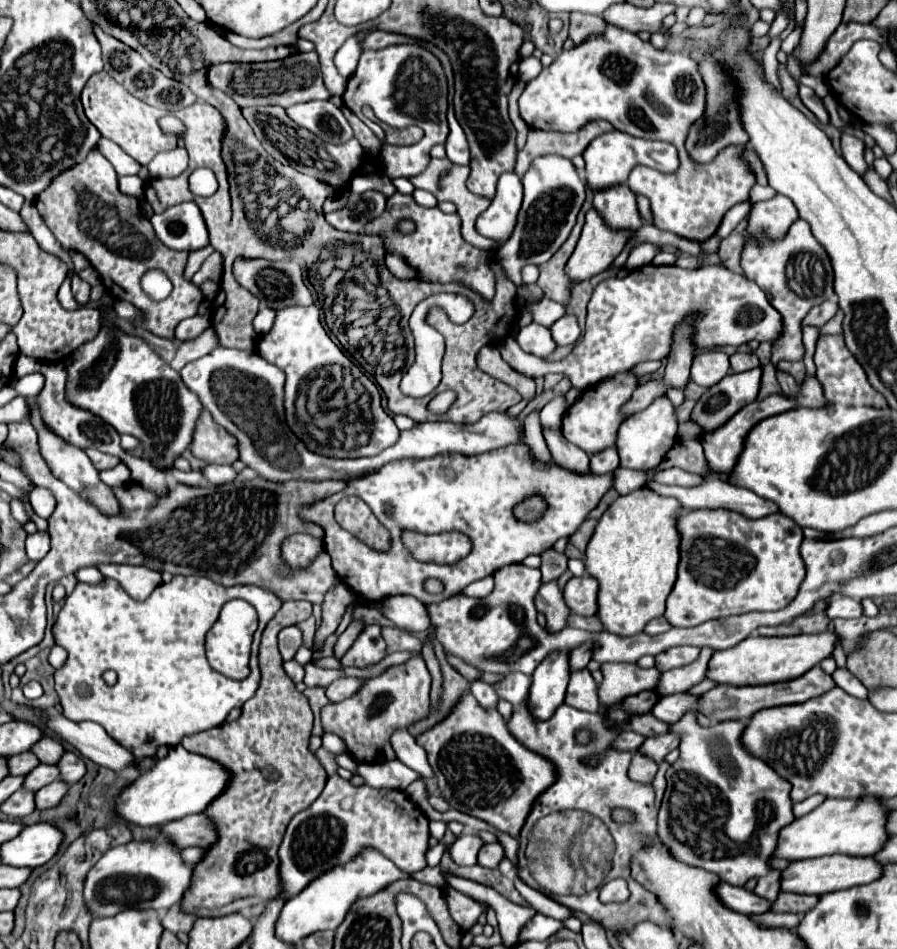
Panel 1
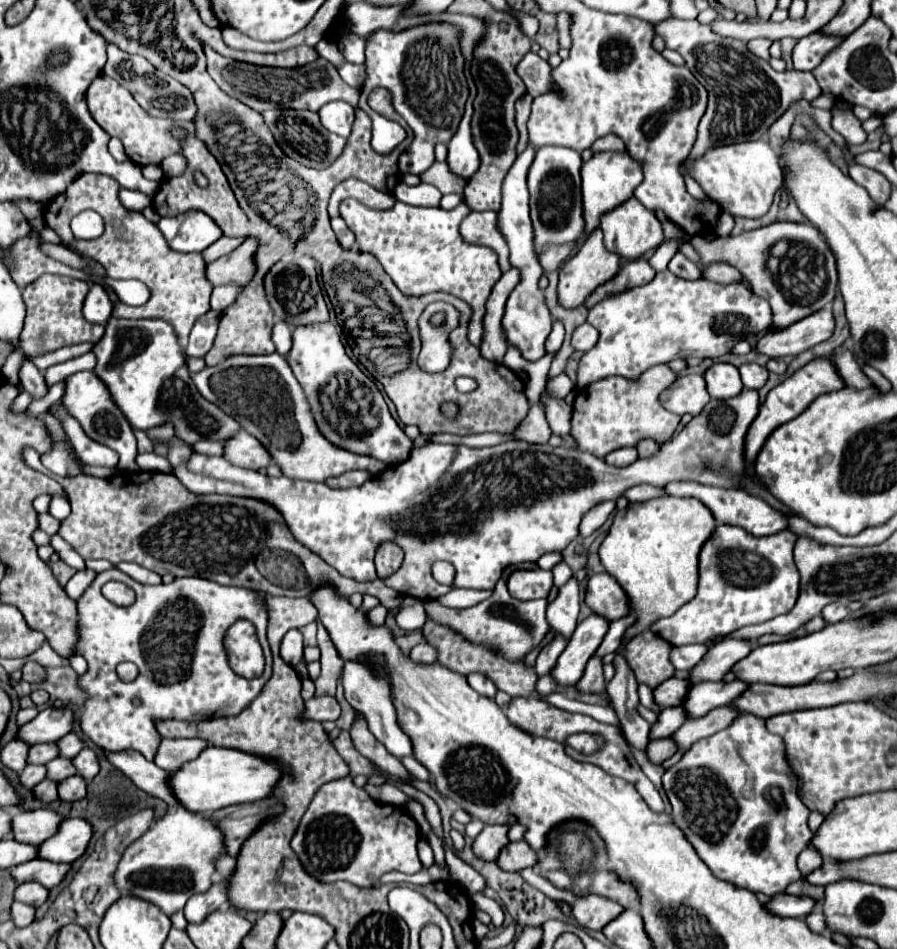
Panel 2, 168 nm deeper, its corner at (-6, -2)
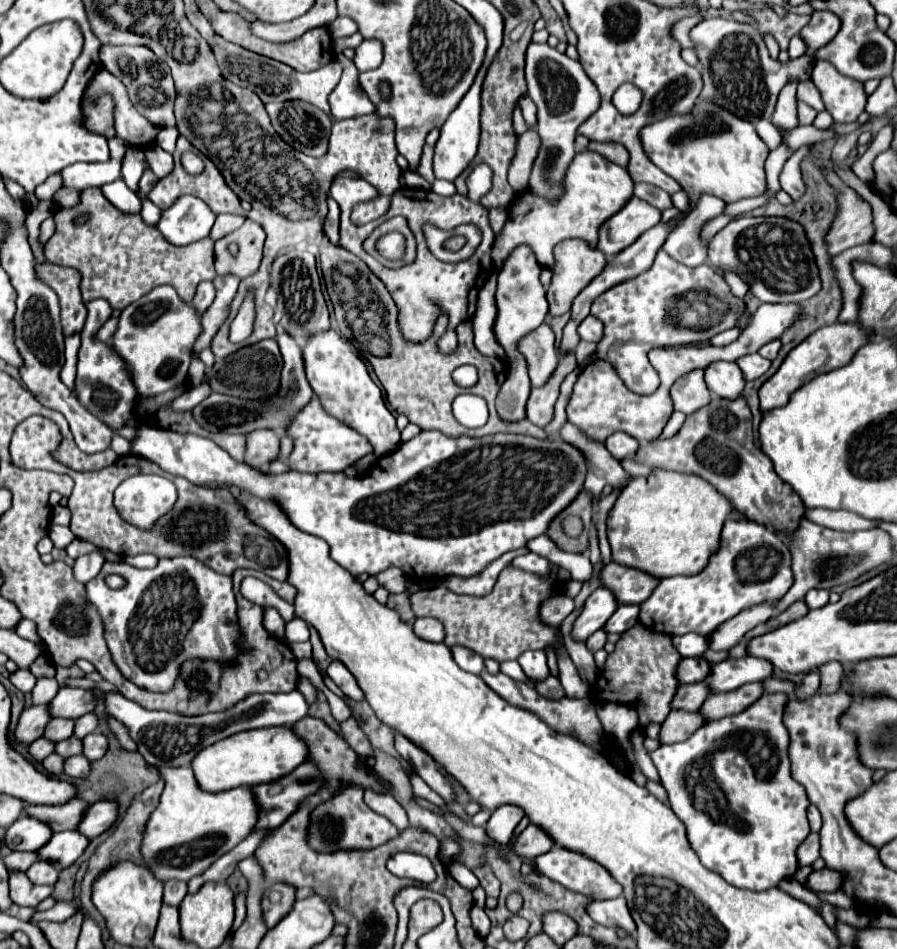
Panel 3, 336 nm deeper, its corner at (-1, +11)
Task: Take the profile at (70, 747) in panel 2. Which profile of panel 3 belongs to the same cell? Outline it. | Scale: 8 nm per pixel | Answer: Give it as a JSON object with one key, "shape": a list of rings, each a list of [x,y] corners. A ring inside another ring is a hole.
{"shape":[[[88,713],[88,715],[78,717],[78,719],[76,719],[74,737],[84,739],[86,735],[90,735],[90,733],[92,733],[92,731],[98,727],[98,723],[100,723],[100,719],[98,719],[98,715],[94,715],[94,713]]]}

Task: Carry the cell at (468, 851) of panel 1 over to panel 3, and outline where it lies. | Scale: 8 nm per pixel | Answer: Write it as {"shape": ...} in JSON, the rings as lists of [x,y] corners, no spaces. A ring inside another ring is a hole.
{"shape":[[[502,805],[492,813],[486,833],[498,843],[510,843],[514,837],[514,829],[524,815],[526,813],[516,805]]]}

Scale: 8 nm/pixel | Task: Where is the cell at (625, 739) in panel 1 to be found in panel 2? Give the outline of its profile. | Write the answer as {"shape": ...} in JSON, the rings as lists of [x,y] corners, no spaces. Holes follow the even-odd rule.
{"shape":[[[677,706],[677,708],[663,708],[661,714],[659,714],[659,720],[651,726],[649,740],[671,736],[683,722],[685,722],[685,710],[681,706]]]}

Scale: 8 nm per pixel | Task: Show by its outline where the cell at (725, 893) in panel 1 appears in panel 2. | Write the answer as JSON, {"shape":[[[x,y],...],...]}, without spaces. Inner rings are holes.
{"shape":[[[775,894],[767,904],[765,910],[773,916],[781,918],[805,918],[813,910],[811,898],[795,898],[789,894]]]}

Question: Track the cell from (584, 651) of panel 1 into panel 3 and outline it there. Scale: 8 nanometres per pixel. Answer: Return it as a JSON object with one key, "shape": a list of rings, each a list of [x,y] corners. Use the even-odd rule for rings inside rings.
{"shape":[[[618,605],[618,609],[608,619],[608,623],[604,625],[604,629],[608,633],[624,633],[632,625],[638,623],[638,613],[640,613],[638,605]]]}

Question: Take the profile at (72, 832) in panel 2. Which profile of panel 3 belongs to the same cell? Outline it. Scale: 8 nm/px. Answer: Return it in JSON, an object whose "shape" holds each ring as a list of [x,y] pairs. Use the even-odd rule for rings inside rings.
{"shape":[[[98,801],[98,803],[90,805],[78,831],[86,833],[86,837],[94,839],[100,833],[104,833],[106,829],[110,829],[116,823],[116,819],[118,819],[118,803],[116,801]]]}

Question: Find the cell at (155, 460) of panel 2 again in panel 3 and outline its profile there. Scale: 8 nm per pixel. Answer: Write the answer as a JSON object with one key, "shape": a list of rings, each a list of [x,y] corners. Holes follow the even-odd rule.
{"shape":[[[114,435],[110,449],[114,449],[118,455],[128,455],[130,453],[130,441],[120,437],[120,435]]]}

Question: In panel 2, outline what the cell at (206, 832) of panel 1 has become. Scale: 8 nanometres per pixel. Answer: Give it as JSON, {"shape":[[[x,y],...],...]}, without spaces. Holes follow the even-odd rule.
{"shape":[[[265,798],[259,802],[249,804],[233,804],[221,810],[215,810],[211,816],[207,816],[211,822],[219,822],[219,830],[223,832],[223,844],[227,854],[233,858],[239,852],[239,846],[245,842],[245,838],[267,818],[279,814],[281,806],[275,802],[275,798]]]}

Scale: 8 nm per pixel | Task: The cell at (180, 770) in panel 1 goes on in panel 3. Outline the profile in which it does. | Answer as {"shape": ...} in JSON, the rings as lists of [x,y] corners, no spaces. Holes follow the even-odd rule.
{"shape":[[[292,727],[250,729],[250,731],[236,733],[232,737],[226,737],[210,745],[210,749],[204,749],[202,753],[198,753],[198,757],[192,763],[192,769],[202,789],[222,791],[238,785],[254,787],[254,785],[284,777],[286,773],[294,771],[300,763],[304,763],[308,755],[310,751],[306,741],[298,733],[294,733]]]}

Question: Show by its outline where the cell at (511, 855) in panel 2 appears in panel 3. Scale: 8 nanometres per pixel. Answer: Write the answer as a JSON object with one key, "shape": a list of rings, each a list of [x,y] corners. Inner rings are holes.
{"shape":[[[530,823],[530,825],[514,839],[512,845],[514,845],[514,851],[516,851],[520,857],[524,857],[524,859],[534,859],[534,857],[538,857],[538,855],[550,851],[552,845],[554,845],[554,841],[550,839],[550,835],[548,835],[544,829],[540,829],[538,825]]]}

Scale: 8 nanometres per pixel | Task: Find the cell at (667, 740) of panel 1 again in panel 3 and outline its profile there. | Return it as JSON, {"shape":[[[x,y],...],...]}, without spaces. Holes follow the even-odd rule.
{"shape":[[[748,683],[742,685],[734,691],[728,693],[712,693],[710,701],[706,701],[706,705],[702,705],[700,713],[706,719],[722,719],[728,715],[736,715],[742,709],[746,709],[748,705],[752,705],[754,701],[758,701],[764,693],[764,683]]]}

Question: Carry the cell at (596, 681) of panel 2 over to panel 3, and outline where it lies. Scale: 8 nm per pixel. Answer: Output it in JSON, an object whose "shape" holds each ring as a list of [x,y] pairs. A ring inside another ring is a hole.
{"shape":[[[604,629],[594,631],[594,633],[586,639],[588,649],[590,649],[590,651],[598,651],[598,649],[602,649],[602,647],[604,647],[604,643],[606,643],[606,637],[608,637],[608,633],[606,633]]]}

